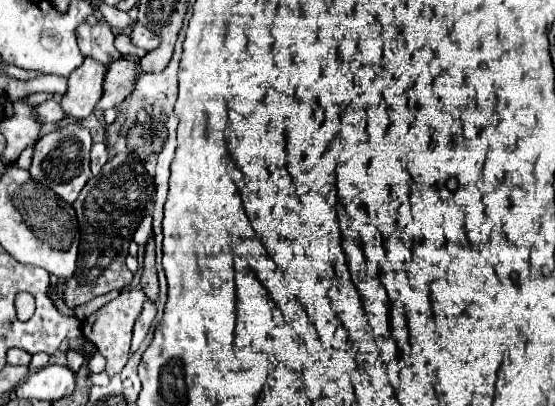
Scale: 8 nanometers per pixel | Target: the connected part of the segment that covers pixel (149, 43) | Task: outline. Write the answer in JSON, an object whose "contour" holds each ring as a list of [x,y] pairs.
{"contour":[[[135,21],[133,31],[131,31],[131,43],[135,47],[141,47],[141,49],[149,51],[149,49],[155,49],[159,45],[159,37],[155,33],[151,33],[149,29],[145,29],[145,25]]]}

